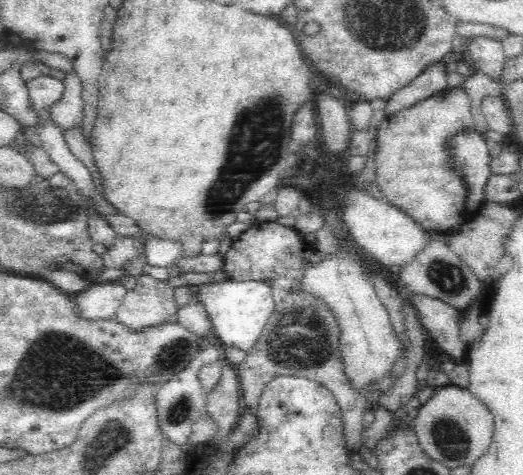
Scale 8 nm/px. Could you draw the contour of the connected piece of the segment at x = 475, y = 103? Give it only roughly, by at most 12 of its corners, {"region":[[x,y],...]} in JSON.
{"region":[[475,70],[461,88],[471,94],[471,114],[475,130],[485,134],[481,100],[501,96],[507,84]]}

